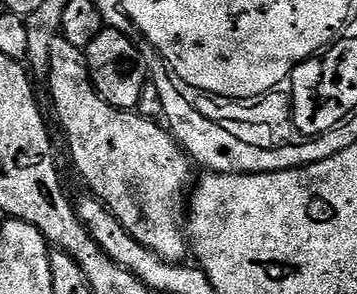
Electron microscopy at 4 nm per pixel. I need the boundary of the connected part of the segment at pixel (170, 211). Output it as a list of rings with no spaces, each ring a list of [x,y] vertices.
[[[61,36],[53,40],[49,51],[49,74],[45,85],[51,89],[51,102],[55,105],[55,114],[67,133],[67,146],[71,149],[71,158],[88,186],[90,193],[110,210],[113,217],[136,238],[145,248],[151,249],[157,256],[170,262],[183,262],[189,254],[189,234],[185,227],[189,222],[189,202],[183,198],[183,189],[191,178],[193,163],[187,157],[182,146],[175,140],[170,129],[158,126],[147,118],[134,118],[130,110],[119,110],[103,99],[91,82],[87,70],[86,53]]]

